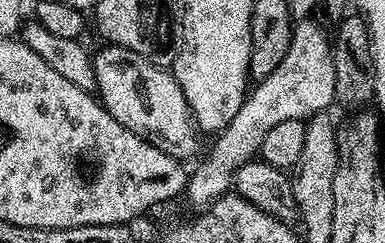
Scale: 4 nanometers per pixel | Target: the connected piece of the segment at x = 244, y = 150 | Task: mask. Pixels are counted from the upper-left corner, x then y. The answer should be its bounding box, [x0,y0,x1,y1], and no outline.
[183,17,334,209]

